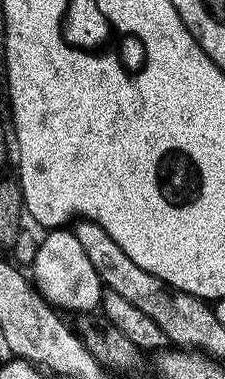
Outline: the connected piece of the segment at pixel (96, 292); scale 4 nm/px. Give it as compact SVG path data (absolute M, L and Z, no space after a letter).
M58 230L45 238L36 254L32 276L40 295L59 311L92 314L88 312L97 311L101 307L102 278L73 231Z

